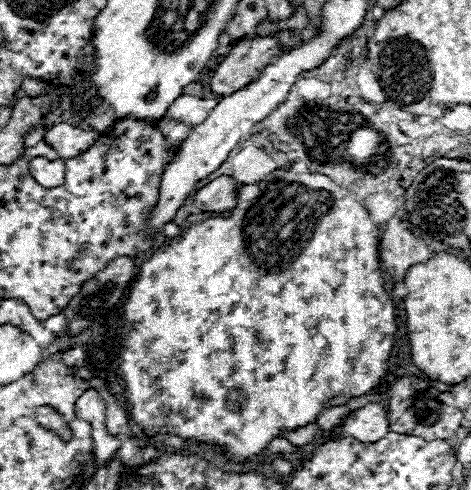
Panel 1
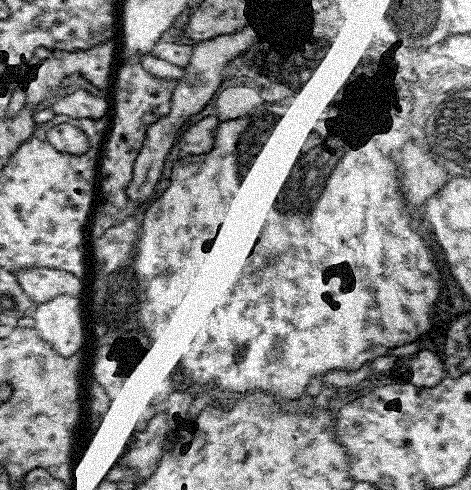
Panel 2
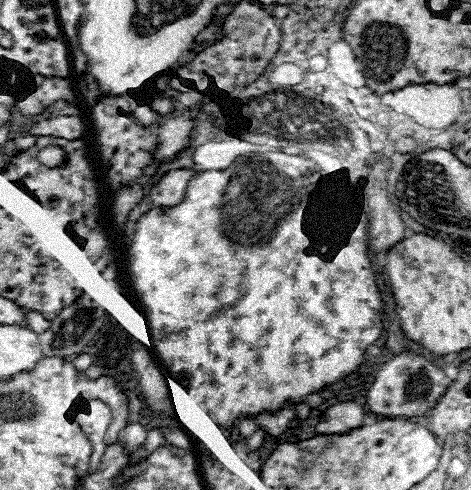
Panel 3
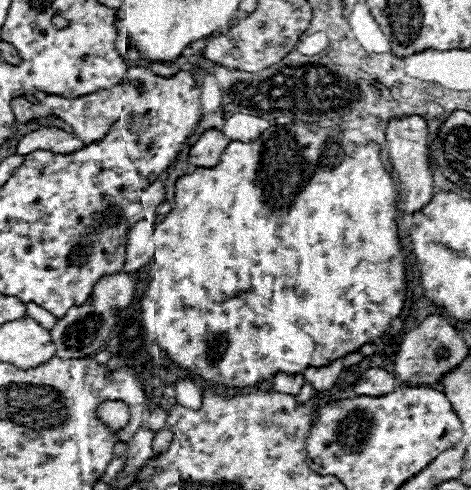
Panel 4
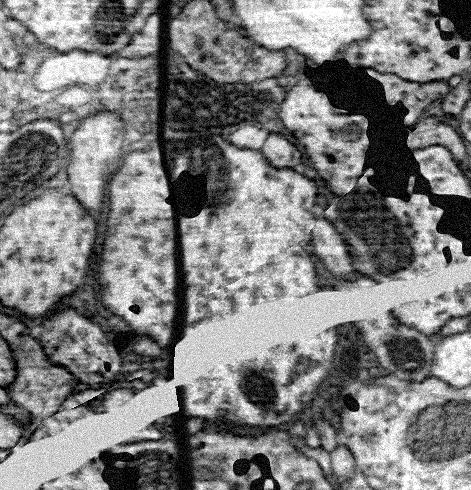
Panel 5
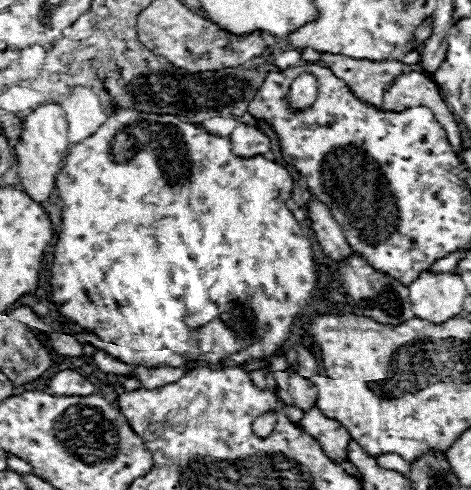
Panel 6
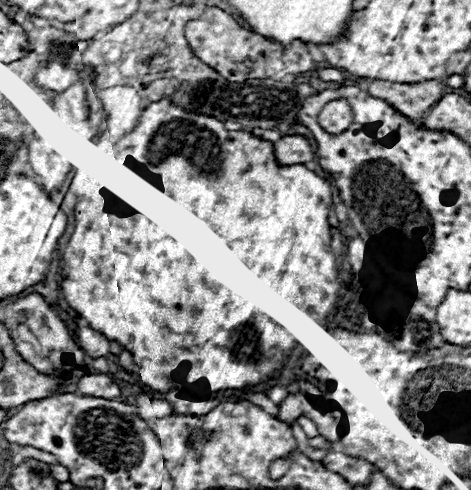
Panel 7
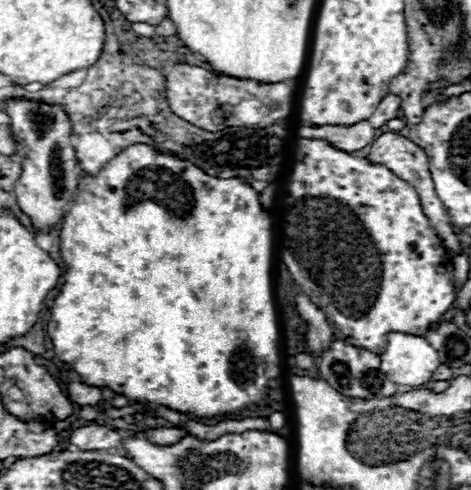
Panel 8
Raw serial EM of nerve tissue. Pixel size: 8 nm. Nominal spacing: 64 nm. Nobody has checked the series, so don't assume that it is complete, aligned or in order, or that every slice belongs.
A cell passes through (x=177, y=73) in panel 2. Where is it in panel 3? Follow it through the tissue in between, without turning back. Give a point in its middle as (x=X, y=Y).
(x=145, y=114)

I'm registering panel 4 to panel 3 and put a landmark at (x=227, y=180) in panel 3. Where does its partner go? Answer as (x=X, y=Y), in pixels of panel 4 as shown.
(x=259, y=154)

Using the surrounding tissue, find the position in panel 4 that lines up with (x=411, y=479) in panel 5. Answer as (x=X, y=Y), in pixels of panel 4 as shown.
(x=71, y=454)

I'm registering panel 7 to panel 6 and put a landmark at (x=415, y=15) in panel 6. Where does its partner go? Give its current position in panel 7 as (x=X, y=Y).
(x=460, y=38)

